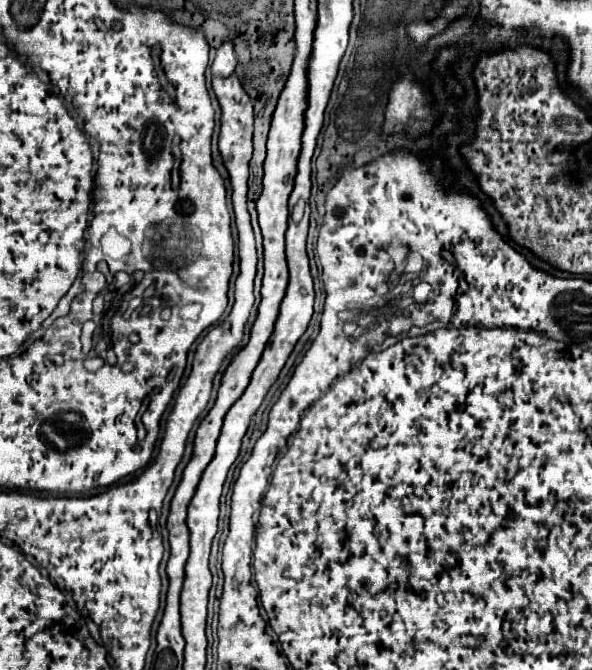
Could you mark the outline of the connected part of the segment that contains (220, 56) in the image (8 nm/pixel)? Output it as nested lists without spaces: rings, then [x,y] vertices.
[[[227,41],[219,49],[219,53],[217,53],[217,57],[211,65],[211,71],[213,71],[213,75],[231,75],[235,65],[237,65],[237,59],[235,59],[235,53],[233,53],[233,45]]]

